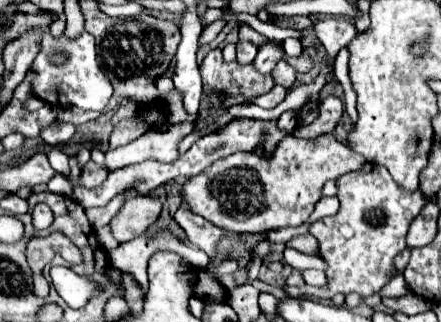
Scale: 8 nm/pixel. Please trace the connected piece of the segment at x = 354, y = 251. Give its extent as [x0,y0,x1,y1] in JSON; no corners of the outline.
[282,163,425,299]

